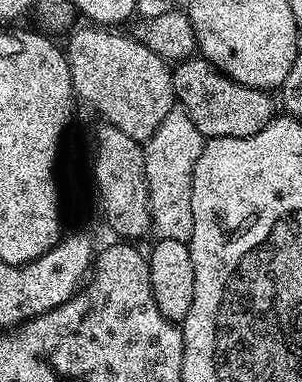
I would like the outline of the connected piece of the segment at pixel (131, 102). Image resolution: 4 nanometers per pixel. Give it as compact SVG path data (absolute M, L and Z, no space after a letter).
M94 24L79 25L69 33L66 53L72 89L79 99L98 110L105 123L143 144L176 104L172 73L167 61L148 46L131 35L118 33Z

